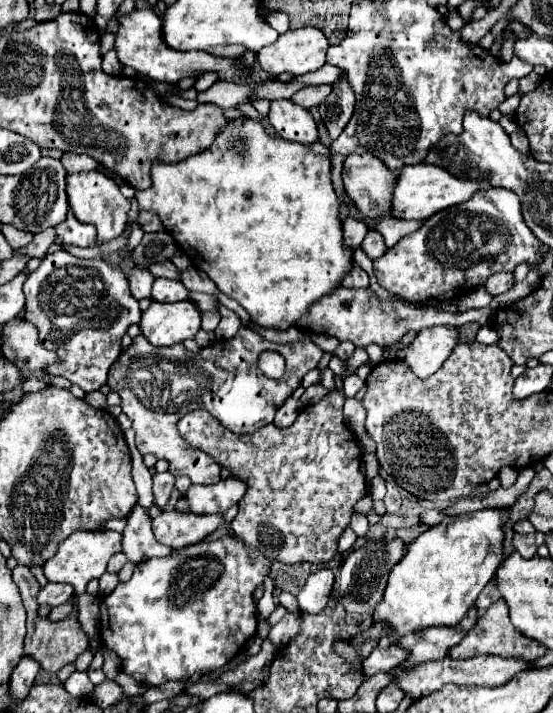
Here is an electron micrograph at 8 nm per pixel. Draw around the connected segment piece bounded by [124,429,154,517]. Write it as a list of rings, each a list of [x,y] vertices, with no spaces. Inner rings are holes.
[[[126,429],[126,443],[130,447],[130,455],[132,455],[132,477],[136,483],[136,491],[138,491],[138,505],[144,507],[144,511],[150,517],[150,507],[152,507],[152,475],[148,471],[148,467],[142,463],[142,455],[134,445],[134,429]]]

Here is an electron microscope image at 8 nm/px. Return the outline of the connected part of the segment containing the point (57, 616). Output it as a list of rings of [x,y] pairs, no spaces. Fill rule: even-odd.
[[[70,597],[70,601],[66,605],[58,605],[52,609],[50,613],[50,621],[60,621],[64,617],[68,617],[72,613],[72,607],[74,607],[74,597]]]

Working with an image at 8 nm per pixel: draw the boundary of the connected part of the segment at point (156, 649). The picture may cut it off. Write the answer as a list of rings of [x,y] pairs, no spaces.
[[[230,535],[228,539],[216,539],[216,541],[200,541],[196,545],[186,545],[178,551],[172,551],[168,557],[152,557],[146,561],[140,561],[134,569],[134,575],[128,583],[120,583],[108,597],[102,599],[102,639],[108,649],[116,651],[122,659],[122,671],[132,675],[140,683],[148,685],[162,685],[166,681],[178,681],[178,679],[190,679],[196,671],[214,671],[226,665],[246,643],[248,639],[256,633],[256,605],[252,599],[252,591],[264,583],[270,571],[270,561],[264,557],[264,553],[258,553],[258,549],[248,549],[248,545],[242,545],[238,537]]]

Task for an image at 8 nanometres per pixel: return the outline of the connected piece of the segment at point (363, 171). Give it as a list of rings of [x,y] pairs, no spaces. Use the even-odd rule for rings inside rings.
[[[350,153],[344,161],[342,177],[344,177],[346,193],[354,201],[356,209],[366,217],[364,223],[368,225],[368,229],[374,229],[378,221],[382,221],[384,217],[390,217],[388,211],[390,211],[390,201],[392,201],[394,181],[398,179],[398,171],[386,169],[386,165],[382,165],[378,157],[370,157],[370,153],[364,153],[364,155]]]

